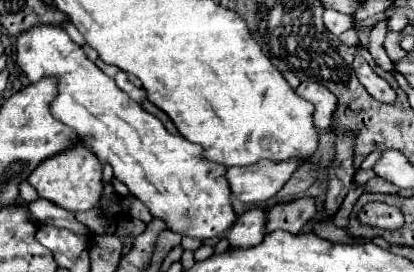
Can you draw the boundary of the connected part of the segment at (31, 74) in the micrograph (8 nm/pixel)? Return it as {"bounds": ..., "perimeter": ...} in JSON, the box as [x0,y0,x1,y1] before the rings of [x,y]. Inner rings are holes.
{"bounds":[17,25,235,241],"perimeter":[[[35,25],[29,31],[17,35],[17,65],[25,71],[31,83],[37,83],[45,77],[57,77],[59,93],[49,103],[51,115],[75,129],[81,141],[99,157],[99,161],[109,163],[115,177],[125,183],[129,191],[139,201],[143,201],[153,215],[167,221],[167,229],[205,241],[223,235],[223,231],[231,227],[231,223],[235,221],[235,213],[231,207],[231,191],[225,177],[227,167],[205,159],[201,145],[195,145],[181,135],[171,135],[157,117],[131,101],[131,97],[125,95],[115,85],[115,81],[107,77],[83,53],[83,49],[69,39],[69,35],[59,25]]]}

